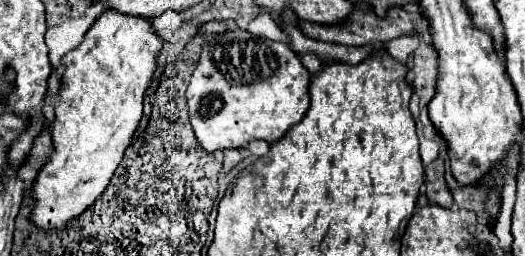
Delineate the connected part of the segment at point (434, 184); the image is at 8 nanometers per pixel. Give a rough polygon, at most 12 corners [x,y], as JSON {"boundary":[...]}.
{"boundary":[[443,158],[425,166],[427,198],[451,208],[453,196],[445,184]]}

